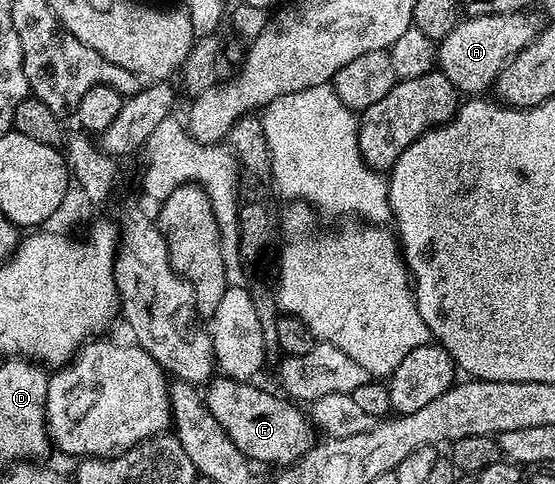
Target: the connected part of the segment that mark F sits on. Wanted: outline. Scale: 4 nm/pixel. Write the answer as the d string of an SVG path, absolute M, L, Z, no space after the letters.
M215 375L204 388L208 410L212 410L212 418L220 422L224 434L236 442L236 450L243 452L247 460L289 466L315 443L316 428L307 413L298 409L301 407L297 403L281 395L261 392L256 385L254 382L234 380L230 376Z

